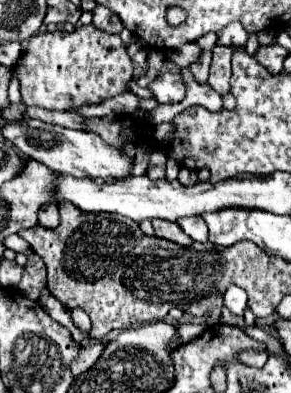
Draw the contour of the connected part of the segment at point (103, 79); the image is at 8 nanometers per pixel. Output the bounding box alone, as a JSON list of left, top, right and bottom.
[19,25,133,111]

